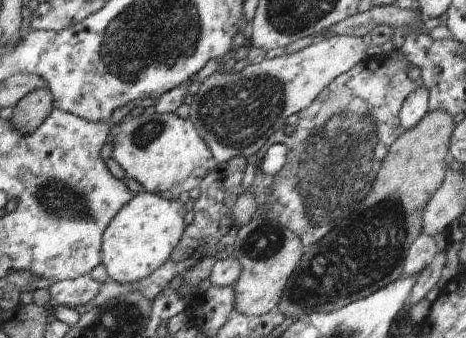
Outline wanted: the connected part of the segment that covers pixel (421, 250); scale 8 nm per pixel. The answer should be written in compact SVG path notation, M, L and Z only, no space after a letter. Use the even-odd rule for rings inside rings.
M420 234L408 248L404 263L402 263L403 277L414 277L422 272L432 258L438 253L438 247L433 237Z

